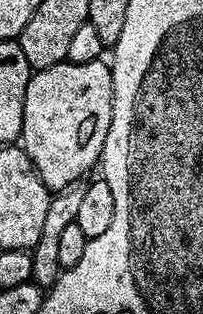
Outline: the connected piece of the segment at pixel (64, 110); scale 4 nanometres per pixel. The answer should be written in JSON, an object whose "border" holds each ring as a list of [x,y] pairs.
{"border":[[[100,59],[89,63],[65,60],[48,69],[37,69],[32,72],[29,87],[25,91],[21,144],[33,159],[35,170],[48,189],[54,191],[65,187],[65,183],[80,181],[94,165],[96,168],[100,164],[105,135],[111,126],[112,103],[113,79],[110,64],[106,60]]]}

